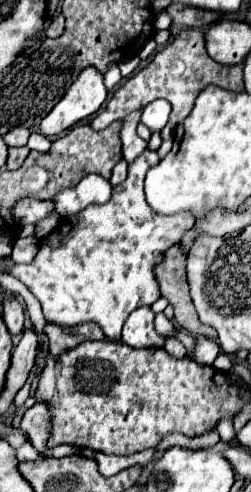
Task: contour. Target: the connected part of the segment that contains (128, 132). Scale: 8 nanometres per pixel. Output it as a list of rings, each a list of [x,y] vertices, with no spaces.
[[[142,110],[130,112],[126,118],[122,118],[122,128],[120,128],[120,140],[122,140],[122,156],[126,162],[132,162],[136,156],[140,156],[140,152],[144,152],[144,148],[148,146],[138,134],[136,134],[136,126],[140,122]]]

